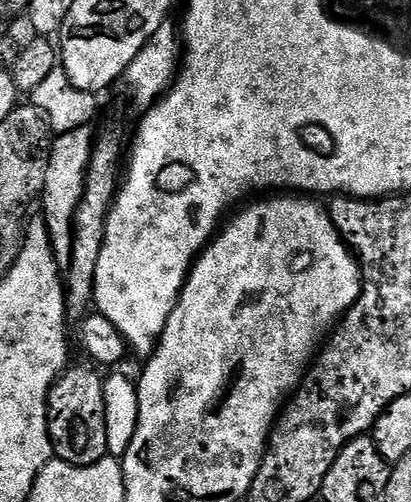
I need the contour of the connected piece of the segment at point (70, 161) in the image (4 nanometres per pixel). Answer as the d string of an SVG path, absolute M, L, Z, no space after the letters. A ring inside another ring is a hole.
M85 126L70 130L69 132L57 135L52 141L52 149L48 155L48 165L46 166L46 182L42 193L42 204L44 200L44 224L49 239L52 243L52 255L56 258L56 263L60 266L67 265L72 256L72 219L76 216L78 202L82 198L84 189L84 175L88 169L88 163L92 157L92 145L94 143L94 132L92 128Z

